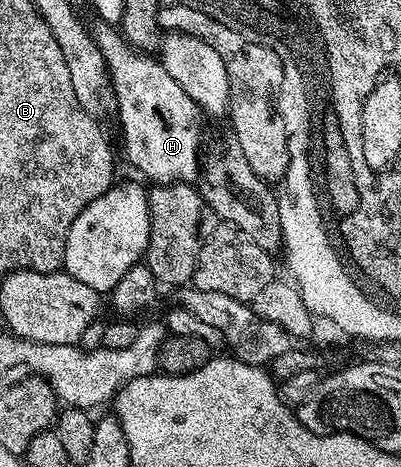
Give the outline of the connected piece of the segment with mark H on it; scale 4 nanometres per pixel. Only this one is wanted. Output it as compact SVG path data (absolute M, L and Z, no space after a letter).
M100 24L95 38L111 76L115 107L130 163L154 184L194 182L201 171L201 110L165 71L162 61L131 48L114 25Z

